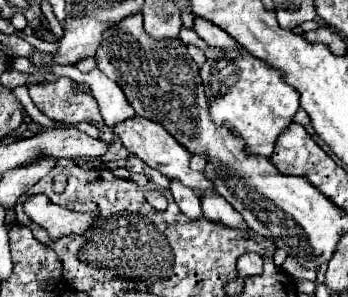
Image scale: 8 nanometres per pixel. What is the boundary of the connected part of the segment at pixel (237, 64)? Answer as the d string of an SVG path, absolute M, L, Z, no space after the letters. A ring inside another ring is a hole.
M210 48L206 64L200 68L206 98L210 102L210 118L216 126L228 126L246 142L246 152L252 156L270 158L278 136L292 124L300 108L300 96L280 80L280 72L272 72L268 64L248 52L224 52Z

